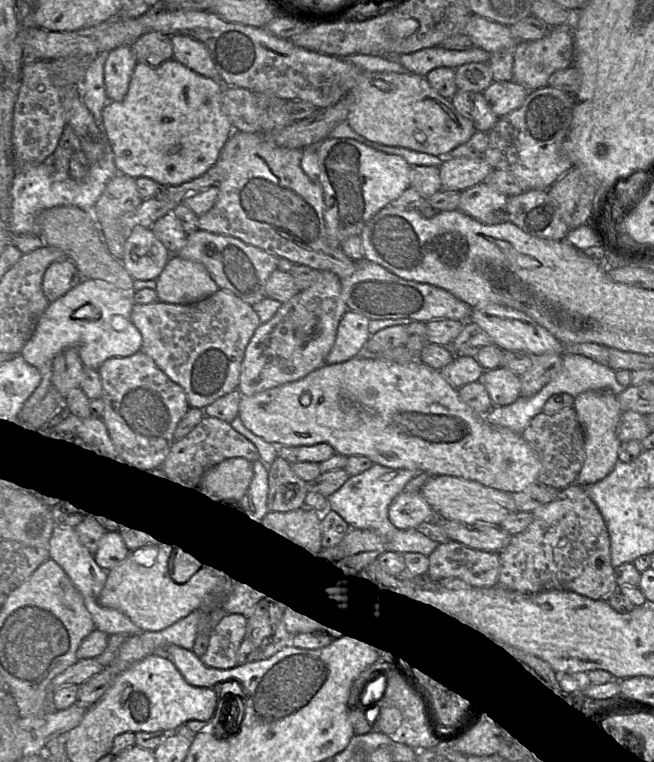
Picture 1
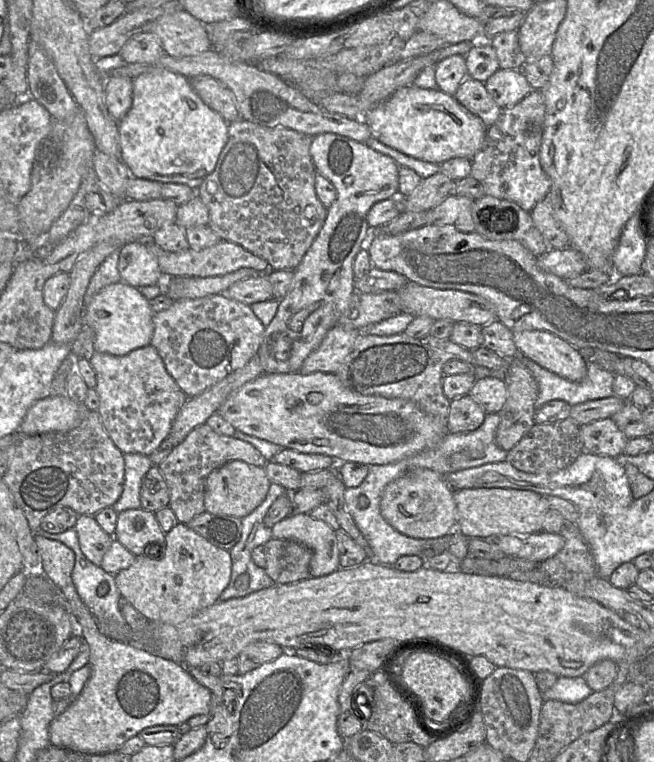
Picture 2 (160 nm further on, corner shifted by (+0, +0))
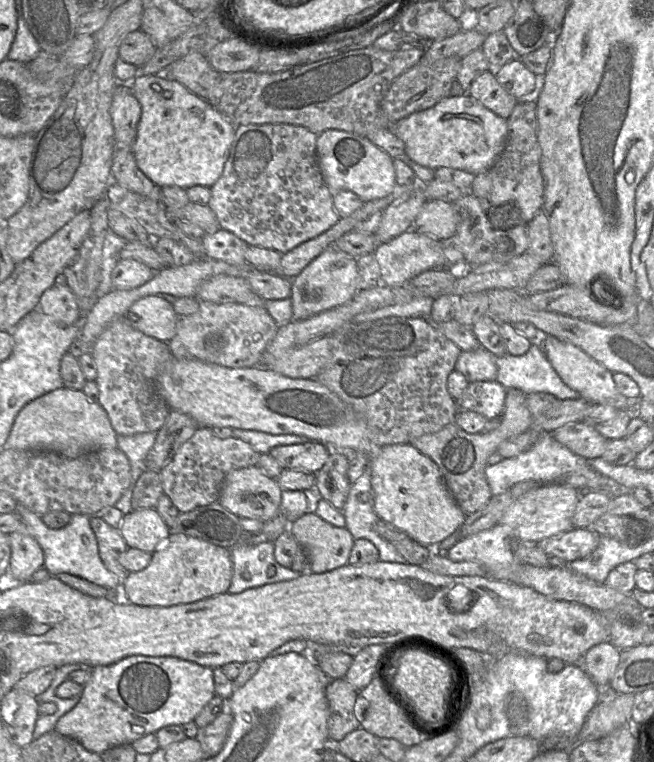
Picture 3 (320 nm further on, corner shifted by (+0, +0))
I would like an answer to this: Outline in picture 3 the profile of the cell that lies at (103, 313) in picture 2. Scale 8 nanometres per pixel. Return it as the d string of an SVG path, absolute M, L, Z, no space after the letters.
M151 295L136 301L123 318L145 335L168 342L175 336L179 316L172 303L157 295Z

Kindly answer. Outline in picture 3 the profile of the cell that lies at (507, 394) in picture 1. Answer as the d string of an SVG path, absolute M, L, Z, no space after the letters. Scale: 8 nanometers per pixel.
M496 380L471 382L456 400L457 410L473 411L487 420L499 420L504 411L507 390Z

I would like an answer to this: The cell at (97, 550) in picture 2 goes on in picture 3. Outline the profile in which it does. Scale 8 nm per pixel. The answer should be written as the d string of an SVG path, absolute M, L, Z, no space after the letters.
M99 516L90 517L90 525L97 538L99 555L106 568L117 576L122 585L129 572L120 564L119 558L128 545L119 528L112 527Z

